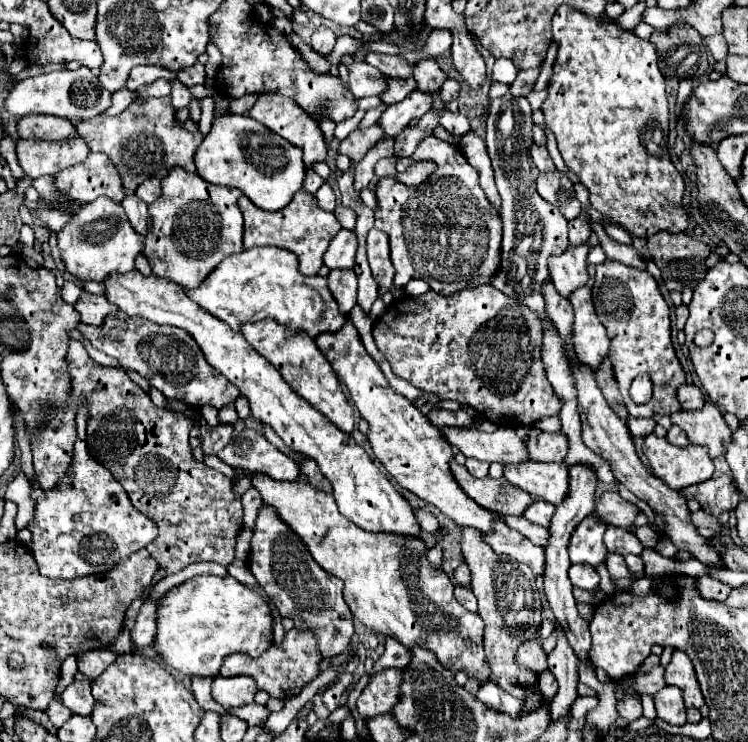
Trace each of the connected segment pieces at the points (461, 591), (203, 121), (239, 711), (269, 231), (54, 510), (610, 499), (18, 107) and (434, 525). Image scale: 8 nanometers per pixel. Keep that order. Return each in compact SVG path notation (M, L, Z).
M455 586L455 598L457 598L457 602L463 606L463 608L467 608L469 612L477 612L477 598L473 596L473 592L471 592L471 588L469 586Z
M205 97L200 100L201 104L201 117L199 120L199 131L204 137L211 128L214 118L214 99Z
M247 704L247 706L243 706L243 708L235 708L235 710L229 710L231 714L235 714L235 716L239 716L239 718L243 718L245 722L249 722L249 726L255 726L255 724L261 724L267 716L269 716L269 712L267 712L267 708L265 706L261 706L261 704Z
M305 190L297 192L289 206L277 210L277 212L265 212L257 208L249 198L239 198L239 208L245 218L245 234L243 234L243 246L277 246L285 248L297 254L299 268L303 276L315 276L319 268L323 266L323 254L331 242L331 238L341 230L341 224L337 222L333 212L325 212L317 206L317 198Z
M83 402L75 414L77 442L69 474L53 488L43 488L37 480L37 474L29 478L35 510L27 530L31 532L31 550L39 572L49 578L69 580L107 572L131 552L145 548L157 536L157 524L137 512L113 474L95 458L91 458L85 442L87 416L89 412Z
M605 492L595 504L595 514L601 522L621 526L627 530L635 526L635 518L639 516L639 512L639 504L621 498L617 492Z
M89 68L57 70L35 78L25 78L13 84L5 98L5 110L17 118L29 114L49 114L61 118L91 118L103 114L111 106L111 92L105 90L99 78Z
M419 510L415 516L417 516L417 522L421 524L423 530L433 532L433 530L439 528L439 522L437 522L437 518L435 518L433 514L429 514L429 512L425 512L425 510Z

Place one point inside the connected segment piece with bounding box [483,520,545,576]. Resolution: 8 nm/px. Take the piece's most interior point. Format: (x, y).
(504, 540)

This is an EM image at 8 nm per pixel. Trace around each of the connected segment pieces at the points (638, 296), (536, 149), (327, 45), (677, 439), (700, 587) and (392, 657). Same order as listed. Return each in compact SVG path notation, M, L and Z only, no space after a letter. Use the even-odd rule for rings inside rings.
M603 262L597 266L595 284L593 284L593 304L601 324L605 326L613 354L609 360L613 364L615 380L619 384L627 412L635 418L653 418L655 414L673 414L681 410L677 402L677 388L685 384L685 372L675 356L671 344L669 328L669 306L659 292L657 280L647 270L637 270L621 262ZM649 374L653 380L653 398L649 404L633 404L629 398L629 386L635 376Z
M531 146L531 160L533 160L533 164L541 170L541 172L549 172L549 170L555 170L555 164L553 164L553 160L551 160L551 156L549 156L549 152L547 152L547 148L545 146Z
M317 26L313 36L311 36L311 48L319 50L323 54L329 54L333 50L333 46L335 46L335 40L337 40L337 36L335 36L335 32L331 28Z
M671 426L671 430L667 432L667 440L671 444L675 444L675 446L687 446L687 444L691 444L689 438L687 438L687 434L679 426Z
M697 578L697 592L707 598L707 600L715 600L715 602L725 602L725 598L729 596L731 588L721 584L717 578L711 578L711 586L705 578Z
M387 638L385 654L375 662L373 672L383 670L383 668L387 668L387 666L395 666L395 668L409 666L409 650L403 648L403 646L401 646L397 640L393 640L393 638Z

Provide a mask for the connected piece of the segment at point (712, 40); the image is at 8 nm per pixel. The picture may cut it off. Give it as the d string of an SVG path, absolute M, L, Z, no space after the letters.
M723 34L717 36L707 36L705 44L709 46L709 52L713 54L715 60L725 60L727 58L727 42L723 38Z

